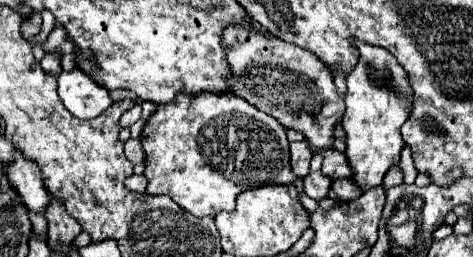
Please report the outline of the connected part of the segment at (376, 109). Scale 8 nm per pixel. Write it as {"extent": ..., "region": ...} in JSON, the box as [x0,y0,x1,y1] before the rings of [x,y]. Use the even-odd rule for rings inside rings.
{"extent":[342,42,410,192],"region":[[[356,42],[356,48],[360,50],[360,60],[354,72],[346,78],[348,94],[344,98],[346,112],[342,118],[342,126],[346,134],[344,154],[352,168],[352,182],[356,182],[362,188],[362,192],[366,192],[370,188],[382,186],[386,172],[400,160],[400,152],[404,148],[400,128],[408,118],[410,96],[408,96],[408,76],[392,54],[388,54],[384,48],[376,48],[364,42]],[[370,68],[378,70],[388,68],[392,72],[388,86],[372,84],[372,80],[368,78]]]}

